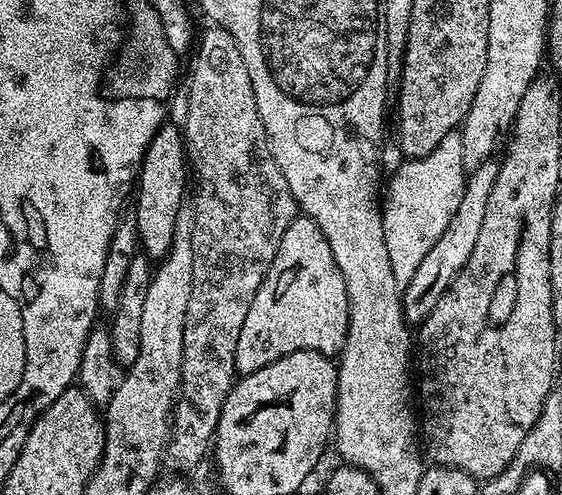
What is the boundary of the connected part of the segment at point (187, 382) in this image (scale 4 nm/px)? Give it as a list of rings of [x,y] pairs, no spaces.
[[[211,24],[203,36],[198,37],[199,51],[195,54],[195,67],[191,70],[191,91],[187,94],[187,119],[181,122],[181,133],[185,149],[193,174],[200,178],[199,191],[195,194],[193,217],[191,220],[191,235],[193,236],[193,292],[189,292],[189,312],[185,312],[185,348],[183,349],[183,363],[181,364],[181,380],[179,397],[171,416],[171,433],[167,440],[165,451],[166,465],[175,470],[194,472],[199,462],[208,457],[213,446],[215,429],[217,428],[219,413],[225,404],[226,396],[237,381],[235,373],[235,357],[237,356],[237,339],[241,336],[241,327],[245,324],[245,316],[249,316],[249,304],[253,304],[253,296],[257,296],[257,288],[265,280],[269,268],[273,264],[273,256],[277,256],[277,248],[281,248],[281,236],[285,236],[285,228],[293,224],[297,217],[297,207],[293,192],[289,192],[289,183],[285,176],[281,176],[281,168],[277,168],[277,160],[273,160],[271,147],[267,145],[265,124],[261,124],[261,116],[257,112],[257,100],[253,96],[253,80],[249,80],[249,68],[245,68],[245,60],[241,60],[241,52],[237,48],[237,40],[225,28]]]

